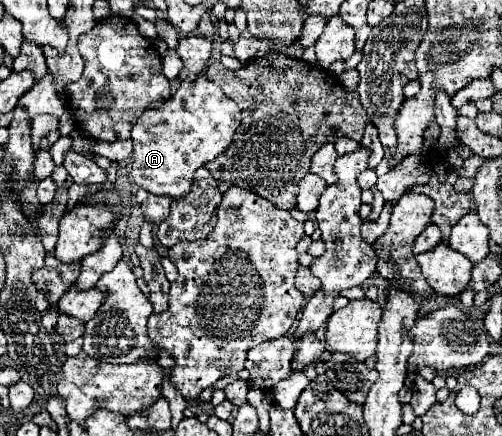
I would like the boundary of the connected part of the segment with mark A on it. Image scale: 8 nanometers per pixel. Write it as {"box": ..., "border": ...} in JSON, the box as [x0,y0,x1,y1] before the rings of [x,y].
{"box":[132,75,240,199],"border":[[[196,75],[190,79],[184,79],[176,91],[174,97],[170,97],[162,109],[146,109],[142,117],[136,121],[132,129],[132,141],[134,141],[134,153],[132,153],[132,179],[138,187],[146,189],[154,195],[168,195],[172,199],[184,197],[192,185],[192,175],[198,167],[202,167],[206,161],[216,159],[220,153],[226,151],[226,147],[232,143],[232,137],[240,125],[240,109],[238,105],[224,95],[224,91],[208,81],[204,75]]]}

